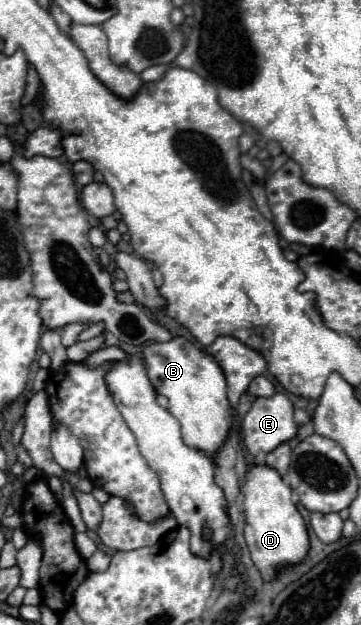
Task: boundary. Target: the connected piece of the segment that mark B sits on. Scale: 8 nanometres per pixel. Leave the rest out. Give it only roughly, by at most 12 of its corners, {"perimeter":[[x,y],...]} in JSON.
{"perimeter":[[185,338],[143,364],[183,442],[213,458],[235,426],[225,376]]}

